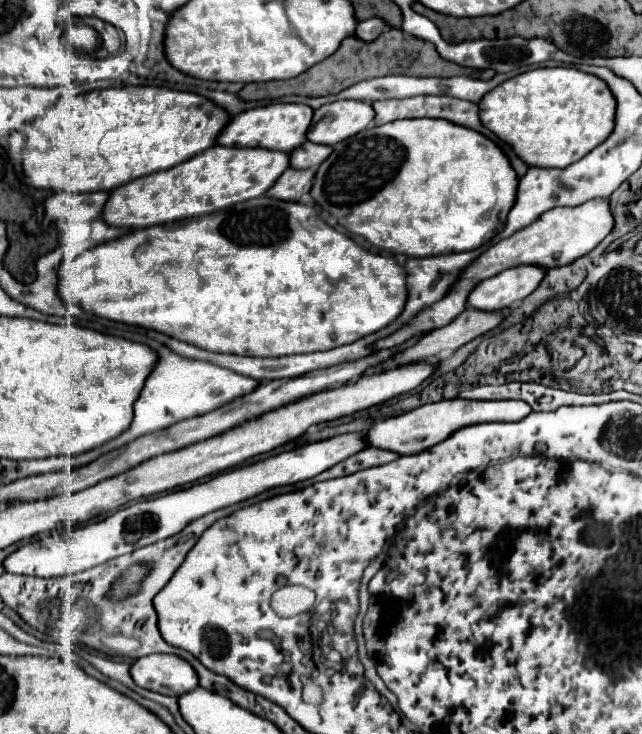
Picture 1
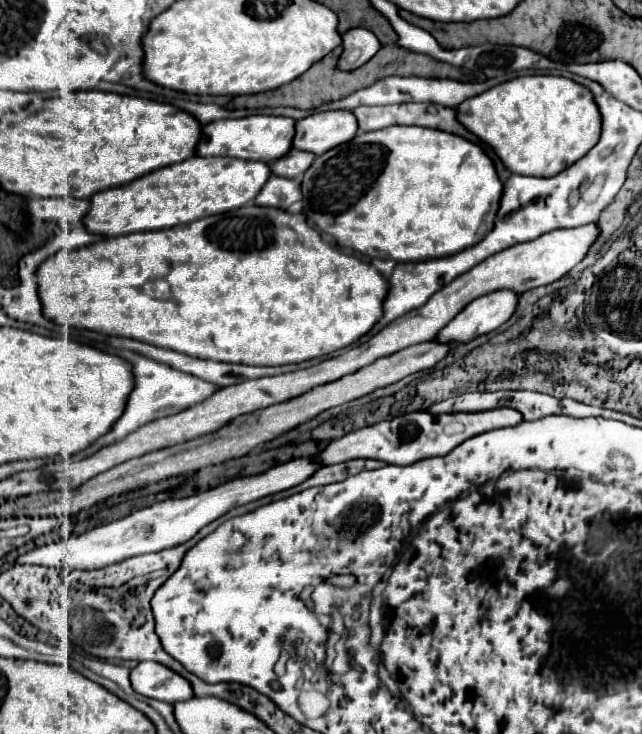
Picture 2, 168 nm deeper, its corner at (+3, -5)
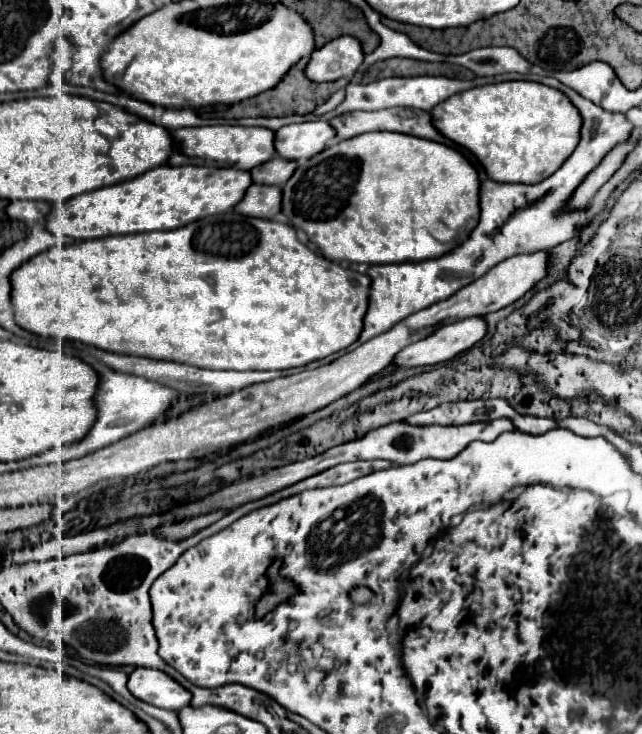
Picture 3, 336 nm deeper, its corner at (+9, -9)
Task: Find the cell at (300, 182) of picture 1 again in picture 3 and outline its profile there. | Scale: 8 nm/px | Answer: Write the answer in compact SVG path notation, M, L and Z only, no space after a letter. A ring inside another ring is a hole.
M251 184L245 198L233 210L241 212L243 216L273 218L277 212L281 212L281 188Z

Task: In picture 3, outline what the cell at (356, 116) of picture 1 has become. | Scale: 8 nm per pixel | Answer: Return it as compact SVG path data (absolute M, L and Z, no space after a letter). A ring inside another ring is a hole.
M323 120L289 124L275 132L275 148L277 154L287 160L301 160L323 152L335 136L337 132L331 124Z

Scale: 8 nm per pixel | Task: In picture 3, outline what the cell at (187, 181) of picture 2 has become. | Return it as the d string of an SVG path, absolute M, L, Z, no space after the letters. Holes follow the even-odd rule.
M163 164L133 180L75 196L67 204L53 204L53 214L47 220L47 228L57 236L77 240L151 230L175 230L205 216L233 210L235 204L243 200L251 184L251 174L245 170Z

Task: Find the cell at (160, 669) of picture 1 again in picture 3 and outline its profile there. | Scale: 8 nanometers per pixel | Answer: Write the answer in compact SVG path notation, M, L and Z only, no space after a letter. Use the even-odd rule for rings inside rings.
M135 668L129 674L127 686L135 698L153 704L157 708L181 710L191 702L189 692L181 684L177 684L165 672L153 668Z

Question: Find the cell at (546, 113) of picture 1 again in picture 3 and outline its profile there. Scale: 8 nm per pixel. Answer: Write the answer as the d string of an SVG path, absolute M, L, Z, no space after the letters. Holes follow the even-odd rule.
M511 80L459 92L431 110L433 124L449 140L471 150L495 182L537 184L573 154L581 140L581 114L559 90Z

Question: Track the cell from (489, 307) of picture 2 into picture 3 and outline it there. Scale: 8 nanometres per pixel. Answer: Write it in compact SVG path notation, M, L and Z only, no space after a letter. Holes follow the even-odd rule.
M471 316L453 324L437 328L421 342L405 346L393 360L401 368L429 366L455 358L457 354L473 348L487 334L487 320L483 316Z

